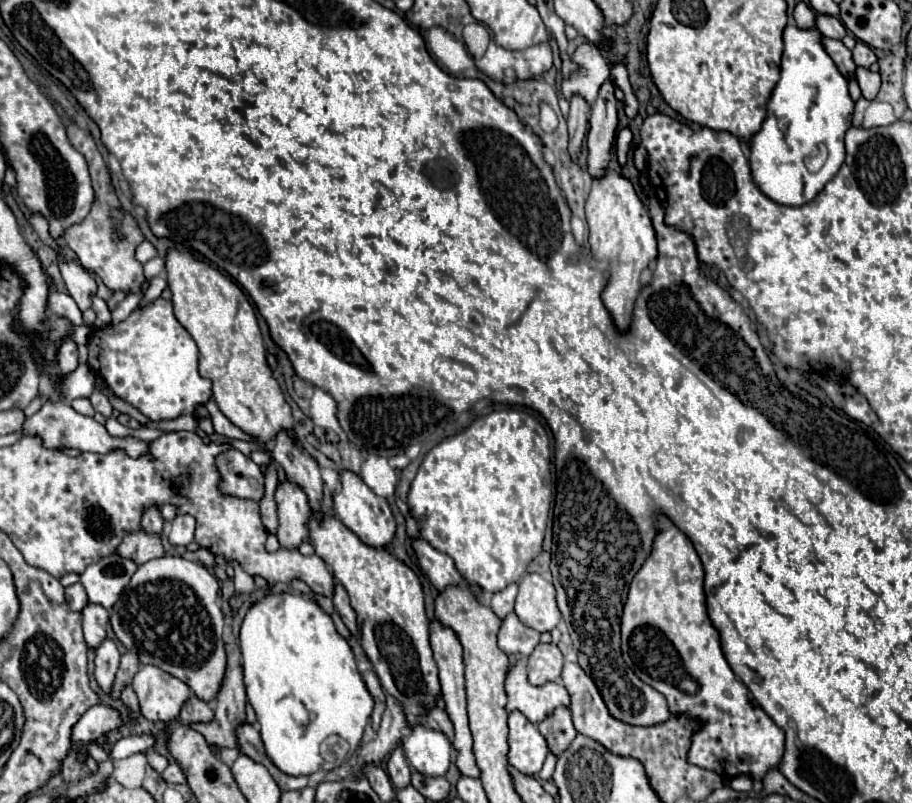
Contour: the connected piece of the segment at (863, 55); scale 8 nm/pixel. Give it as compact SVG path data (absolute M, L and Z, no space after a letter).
M858 41L856 47L852 49L852 59L854 59L854 63L858 67L870 67L876 61L876 55L874 55L874 51L866 43Z

